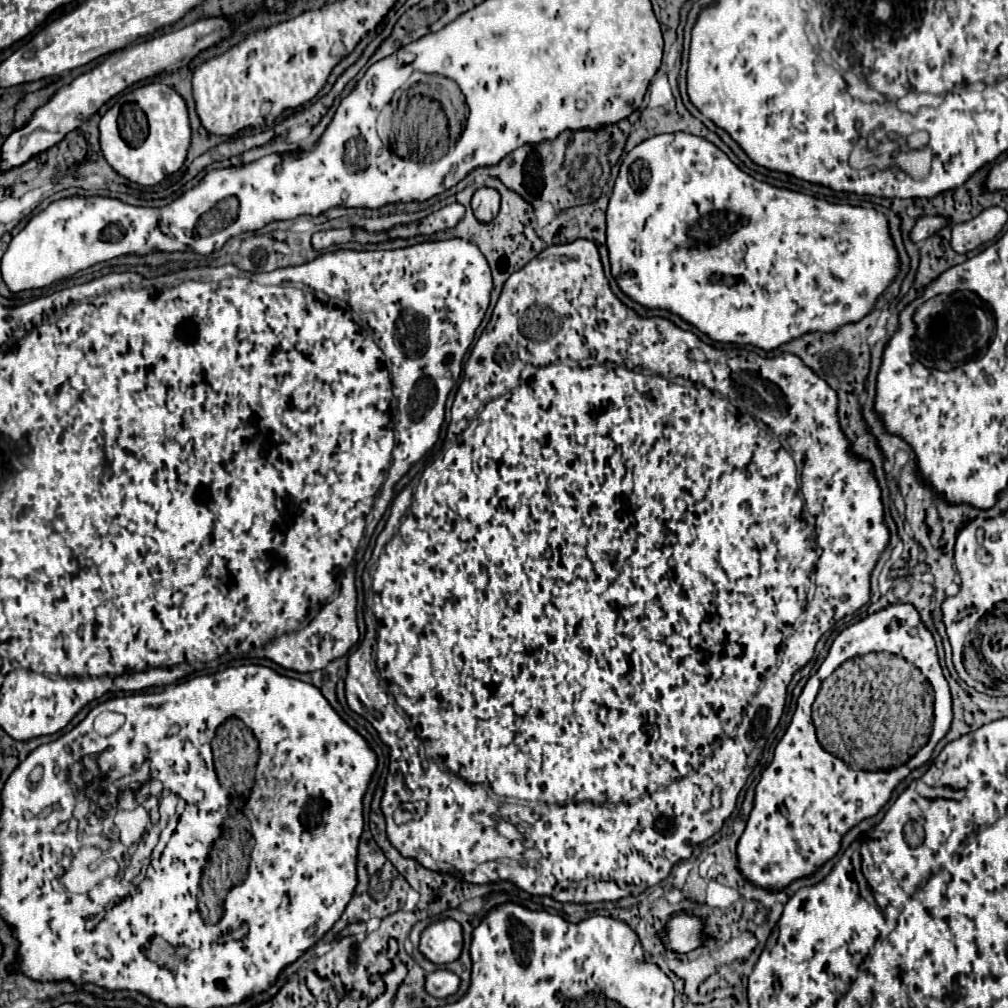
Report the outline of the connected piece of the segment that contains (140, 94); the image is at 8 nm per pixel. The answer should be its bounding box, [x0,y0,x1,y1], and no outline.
[99,83,191,185]

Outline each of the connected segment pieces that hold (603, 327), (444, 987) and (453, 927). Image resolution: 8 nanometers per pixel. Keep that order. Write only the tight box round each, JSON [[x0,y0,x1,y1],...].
[[345,239,889,903],[425,969,459,997],[419,919,463,965]]

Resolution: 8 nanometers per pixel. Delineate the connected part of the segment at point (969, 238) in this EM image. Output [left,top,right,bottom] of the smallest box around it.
[951,207,1007,253]

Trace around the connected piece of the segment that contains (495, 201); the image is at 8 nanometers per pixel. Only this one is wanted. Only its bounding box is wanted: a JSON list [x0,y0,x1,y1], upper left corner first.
[471,187,501,223]

